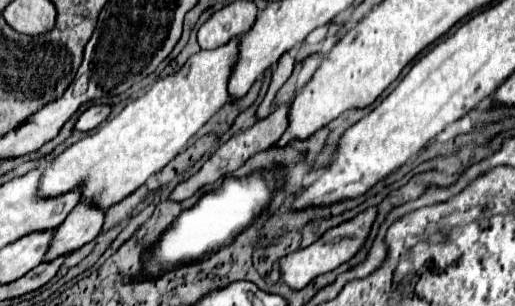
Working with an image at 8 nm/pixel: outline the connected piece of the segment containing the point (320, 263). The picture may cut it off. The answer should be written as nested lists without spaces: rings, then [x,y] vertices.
[[[368,207],[366,211],[358,213],[356,217],[328,229],[318,241],[314,241],[312,245],[304,247],[304,249],[296,249],[294,253],[288,253],[286,257],[282,257],[276,265],[282,273],[282,281],[288,283],[292,289],[302,289],[306,287],[314,277],[322,275],[322,273],[328,273],[332,269],[336,269],[338,265],[342,265],[344,261],[348,261],[364,243],[372,223],[374,223],[374,217],[376,217],[376,207]]]

